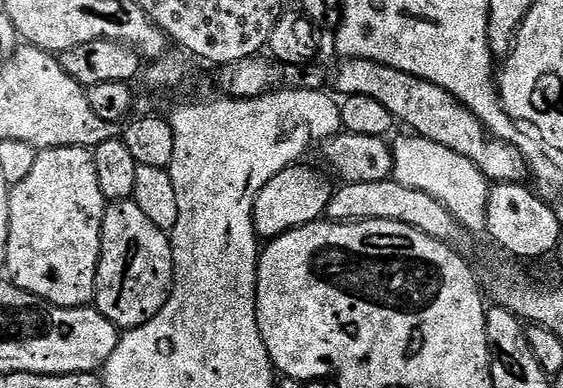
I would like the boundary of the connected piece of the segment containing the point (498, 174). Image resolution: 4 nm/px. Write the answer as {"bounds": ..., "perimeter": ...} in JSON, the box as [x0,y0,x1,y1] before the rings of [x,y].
{"bounds":[337,58,530,183],"perimeter":[[[345,58],[337,63],[337,95],[344,98],[370,96],[370,100],[378,100],[378,104],[390,112],[392,119],[399,125],[401,122],[409,126],[413,135],[434,140],[434,144],[442,144],[442,148],[450,148],[450,152],[466,156],[466,160],[474,163],[488,177],[489,183],[523,183],[524,177],[530,174],[528,161],[520,149],[500,138],[491,137],[474,112],[470,112],[470,108],[463,106],[453,94],[446,92],[446,88],[438,88],[438,84],[430,84],[430,80],[422,80],[410,72],[390,68],[372,58]]]}

